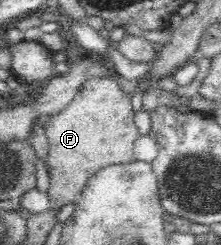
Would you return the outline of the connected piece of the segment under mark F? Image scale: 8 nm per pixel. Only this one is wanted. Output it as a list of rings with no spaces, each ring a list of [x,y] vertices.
[[[118,75],[92,78],[86,80],[74,99],[59,114],[44,118],[42,120],[45,135],[48,141],[49,173],[51,173],[49,195],[51,209],[60,210],[62,206],[76,203],[87,182],[98,172],[100,168],[136,162],[134,144],[140,136],[139,129],[134,121],[131,106],[131,94],[127,94],[118,80]]]

